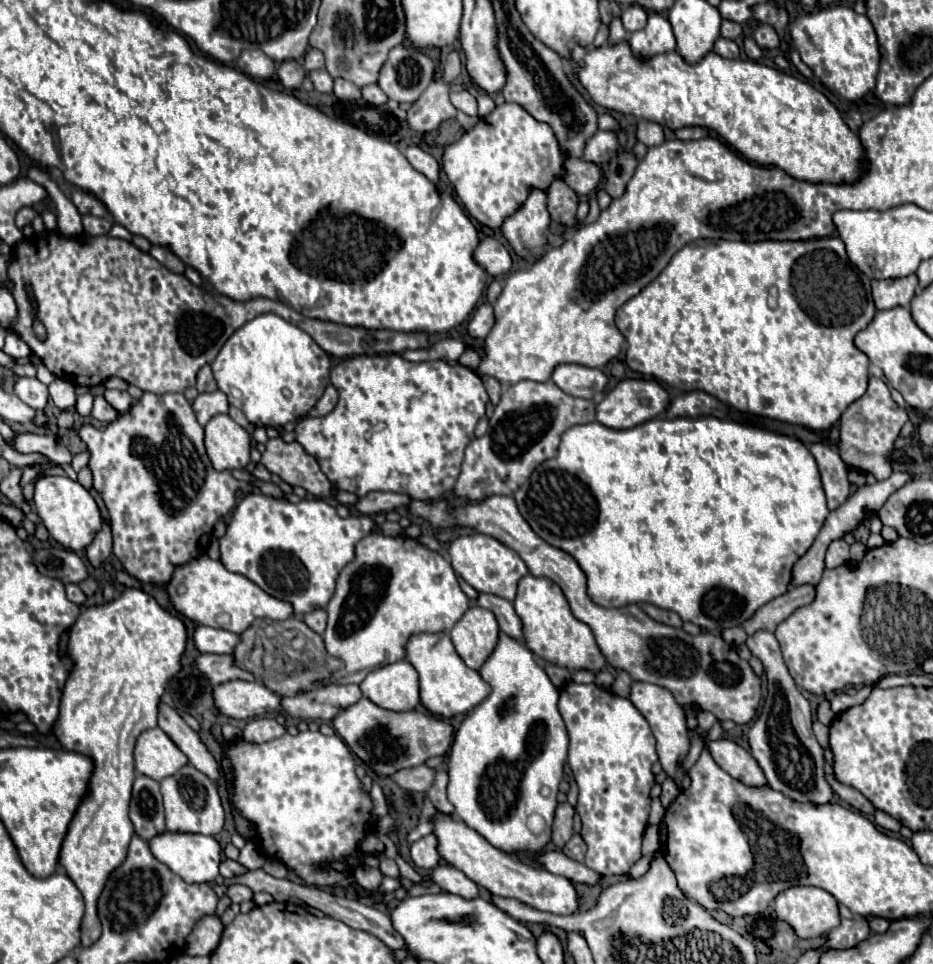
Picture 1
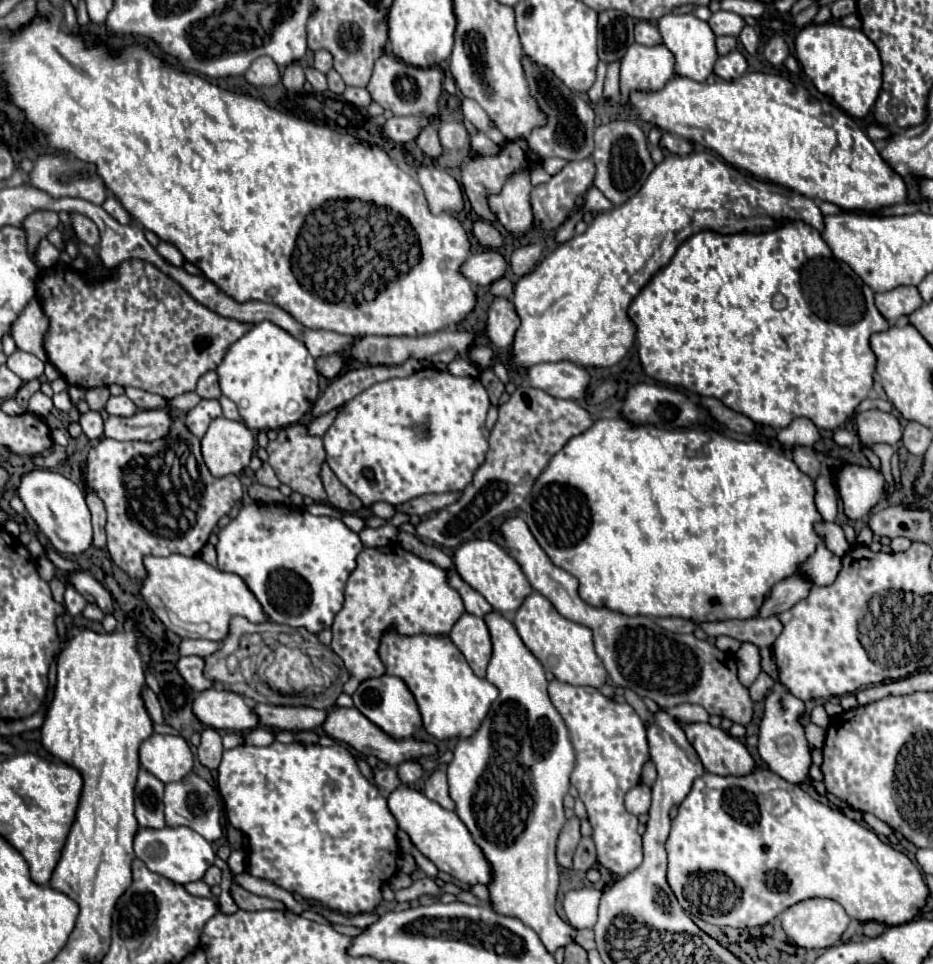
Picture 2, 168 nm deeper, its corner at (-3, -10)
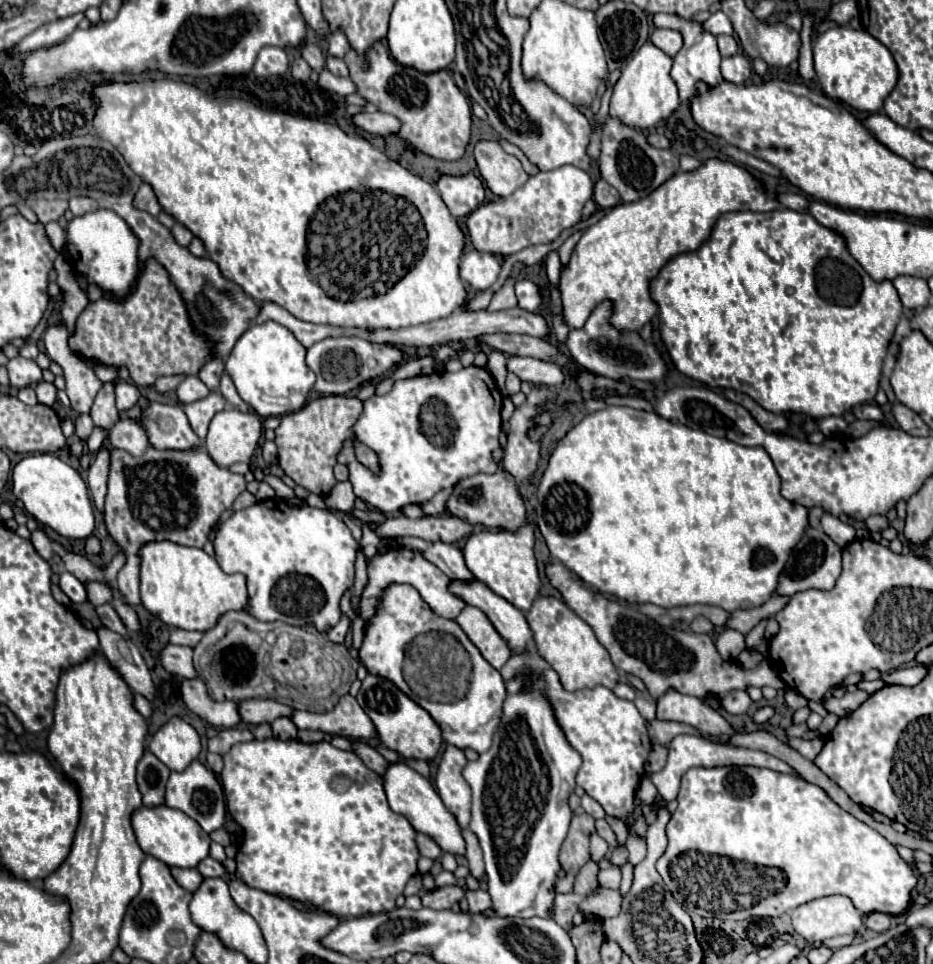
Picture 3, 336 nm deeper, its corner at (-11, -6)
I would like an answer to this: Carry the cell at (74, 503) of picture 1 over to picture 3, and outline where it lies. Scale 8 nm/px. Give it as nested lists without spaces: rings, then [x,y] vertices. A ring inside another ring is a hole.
[[[37,453],[23,457],[13,467],[13,495],[23,501],[25,511],[33,515],[39,523],[51,527],[63,537],[69,539],[85,539],[93,533],[95,515],[93,505],[87,493],[87,485],[81,475],[63,463],[59,457],[51,453]]]

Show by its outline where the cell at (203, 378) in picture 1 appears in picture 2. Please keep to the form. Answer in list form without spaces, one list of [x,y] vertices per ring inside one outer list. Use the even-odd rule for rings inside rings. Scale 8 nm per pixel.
[[[215,371],[205,373],[205,375],[197,381],[195,393],[197,393],[201,399],[219,399],[219,397],[221,397],[221,389],[219,389],[219,381],[217,381],[217,373],[215,373]]]

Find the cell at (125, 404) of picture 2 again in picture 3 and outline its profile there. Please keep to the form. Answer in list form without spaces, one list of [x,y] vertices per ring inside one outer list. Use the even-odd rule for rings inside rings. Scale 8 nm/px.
[[[127,381],[115,383],[115,403],[117,403],[119,411],[131,409],[139,401],[139,397],[141,397],[141,393],[133,383],[127,383]]]

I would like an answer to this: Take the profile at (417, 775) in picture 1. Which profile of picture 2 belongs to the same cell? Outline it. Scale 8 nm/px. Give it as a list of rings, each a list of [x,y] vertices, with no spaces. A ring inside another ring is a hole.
[[[395,767],[375,769],[373,773],[375,773],[375,785],[383,797],[389,797],[397,787],[401,787],[401,779],[399,779]]]

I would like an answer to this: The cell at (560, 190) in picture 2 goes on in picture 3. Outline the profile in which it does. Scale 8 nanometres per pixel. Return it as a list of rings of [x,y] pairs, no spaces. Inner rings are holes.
[[[563,165],[553,171],[541,171],[533,177],[527,179],[523,187],[519,187],[513,195],[509,197],[499,197],[495,201],[479,205],[469,217],[467,217],[467,231],[473,247],[477,251],[493,253],[493,255],[511,255],[517,253],[529,245],[539,245],[539,243],[551,243],[555,241],[563,231],[575,227],[581,221],[583,215],[583,205],[593,197],[593,181],[587,171],[577,169],[573,165]]]

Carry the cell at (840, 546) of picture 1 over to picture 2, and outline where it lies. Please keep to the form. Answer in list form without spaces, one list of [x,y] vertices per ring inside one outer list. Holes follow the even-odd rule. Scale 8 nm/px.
[[[819,545],[815,555],[801,567],[801,573],[807,573],[815,585],[831,585],[841,571],[841,557],[837,557],[825,545]]]

